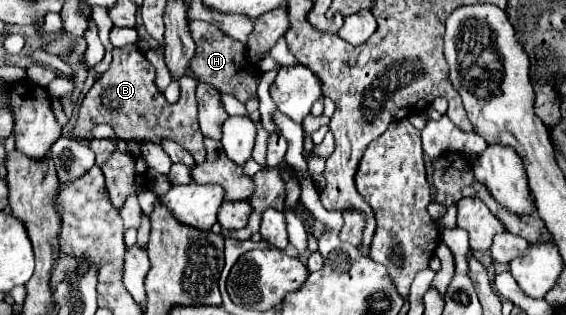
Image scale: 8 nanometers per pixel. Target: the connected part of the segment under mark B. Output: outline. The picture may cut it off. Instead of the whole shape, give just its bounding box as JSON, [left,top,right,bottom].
[72,45,206,165]

